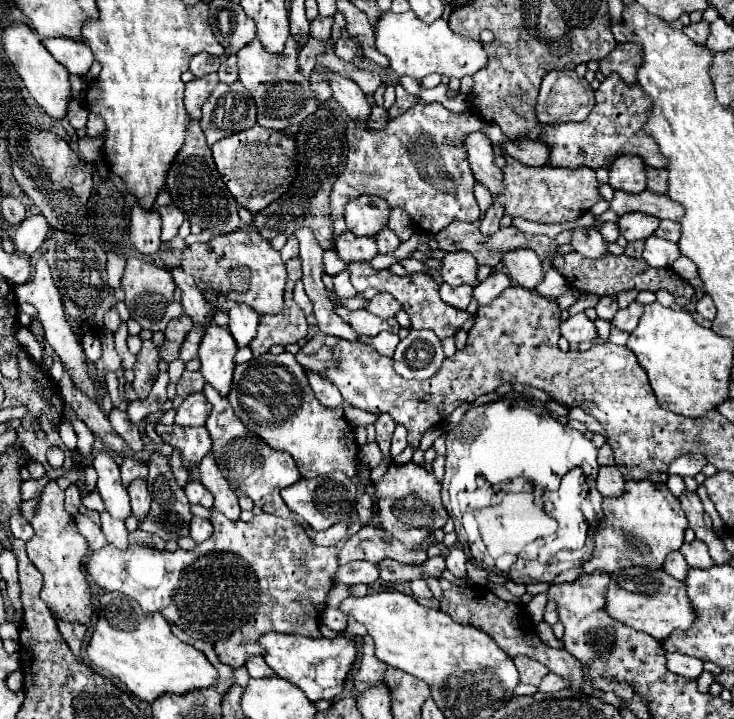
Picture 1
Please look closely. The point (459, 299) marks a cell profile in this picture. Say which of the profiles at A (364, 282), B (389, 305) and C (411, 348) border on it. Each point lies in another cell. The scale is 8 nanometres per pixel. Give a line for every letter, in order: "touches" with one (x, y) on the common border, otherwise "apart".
A: touches (447, 303)
B: apart
C: apart

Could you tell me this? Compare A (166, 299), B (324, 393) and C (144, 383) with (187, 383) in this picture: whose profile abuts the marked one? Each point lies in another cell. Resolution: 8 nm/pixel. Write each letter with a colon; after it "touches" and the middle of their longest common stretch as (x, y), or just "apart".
A: apart
B: apart
C: apart

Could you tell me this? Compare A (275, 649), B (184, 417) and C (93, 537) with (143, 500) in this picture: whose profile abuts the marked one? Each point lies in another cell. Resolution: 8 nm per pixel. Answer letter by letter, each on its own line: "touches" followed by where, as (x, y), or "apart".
A: apart
B: apart
C: apart

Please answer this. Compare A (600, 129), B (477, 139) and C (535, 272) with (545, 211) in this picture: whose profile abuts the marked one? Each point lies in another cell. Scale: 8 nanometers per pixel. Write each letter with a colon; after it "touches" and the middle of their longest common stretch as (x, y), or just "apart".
A: touches (570, 167)
B: touches (502, 183)
C: apart

